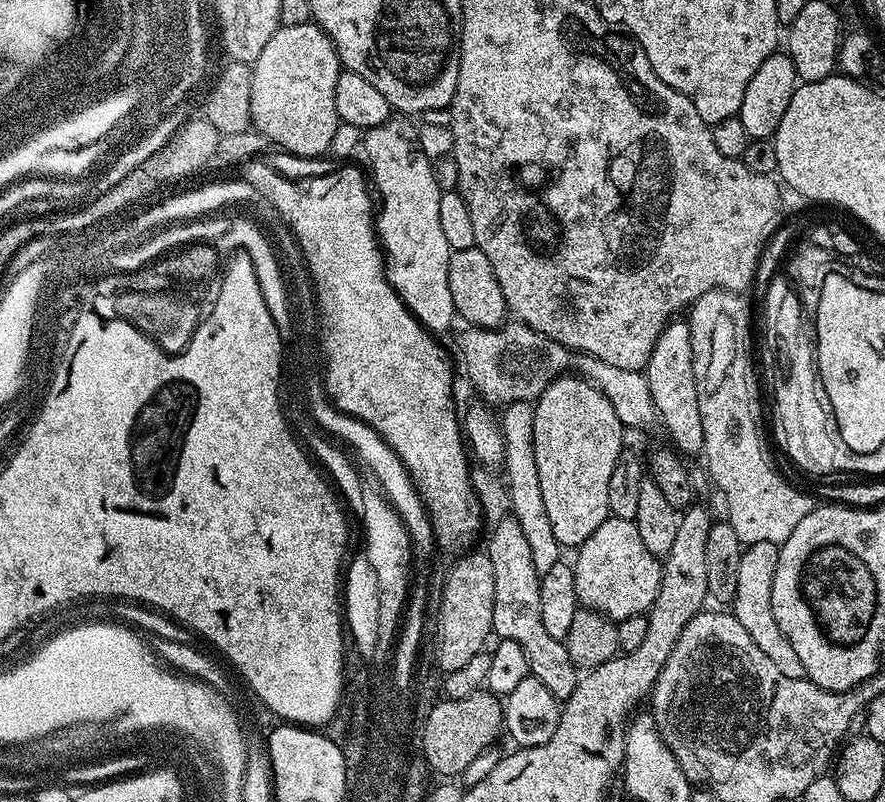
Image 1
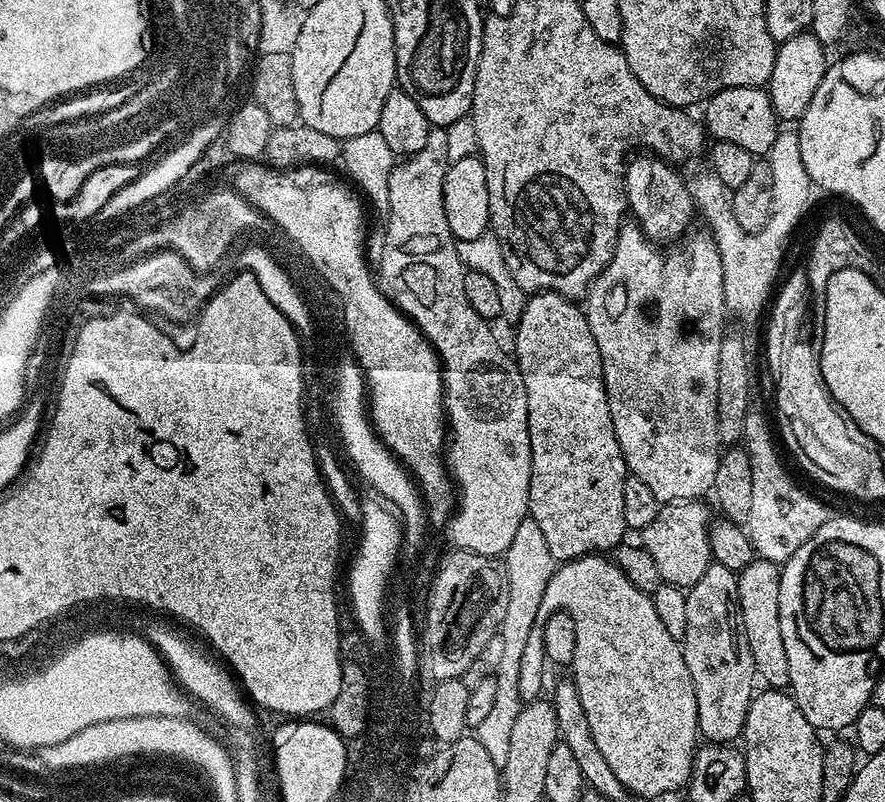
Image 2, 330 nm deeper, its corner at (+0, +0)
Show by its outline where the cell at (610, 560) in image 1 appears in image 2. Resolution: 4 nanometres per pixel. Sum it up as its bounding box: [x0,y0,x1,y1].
[639,499,712,590]

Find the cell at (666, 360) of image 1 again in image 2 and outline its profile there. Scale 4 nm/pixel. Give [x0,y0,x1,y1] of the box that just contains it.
[624,155,694,242]

